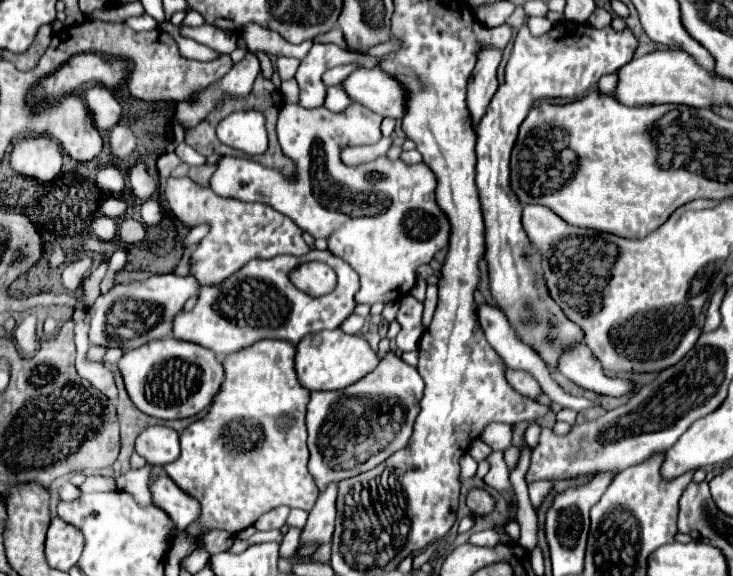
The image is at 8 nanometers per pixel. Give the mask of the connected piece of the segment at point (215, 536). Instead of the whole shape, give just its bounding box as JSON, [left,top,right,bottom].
[200,530,234,554]

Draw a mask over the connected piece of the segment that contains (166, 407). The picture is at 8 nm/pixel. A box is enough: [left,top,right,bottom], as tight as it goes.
[118,338,224,420]

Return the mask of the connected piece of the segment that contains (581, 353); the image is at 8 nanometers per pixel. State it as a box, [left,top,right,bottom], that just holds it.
[558,344,634,396]

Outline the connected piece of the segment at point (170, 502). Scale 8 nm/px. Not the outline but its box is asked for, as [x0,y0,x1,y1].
[150,474,200,530]

